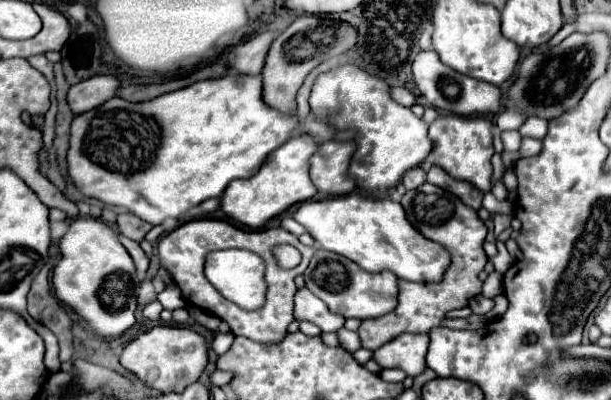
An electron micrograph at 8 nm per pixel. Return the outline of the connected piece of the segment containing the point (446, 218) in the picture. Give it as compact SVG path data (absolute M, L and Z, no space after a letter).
M429 182L421 184L415 190L407 190L401 198L401 206L405 208L407 220L429 240L445 246L445 250L451 256L451 264L445 270L443 282L433 284L417 284L407 280L397 280L399 286L399 304L393 312L383 314L379 318L367 318L359 326L359 338L361 346L367 350L375 350L383 346L385 342L397 338L403 332L419 332L427 334L431 328L437 328L441 320L447 316L445 312L463 308L469 304L469 298L481 294L481 280L479 272L487 264L487 256L483 250L483 242L487 236L485 224L479 220L477 212L473 208L467 208L457 196L451 192L437 188Z

